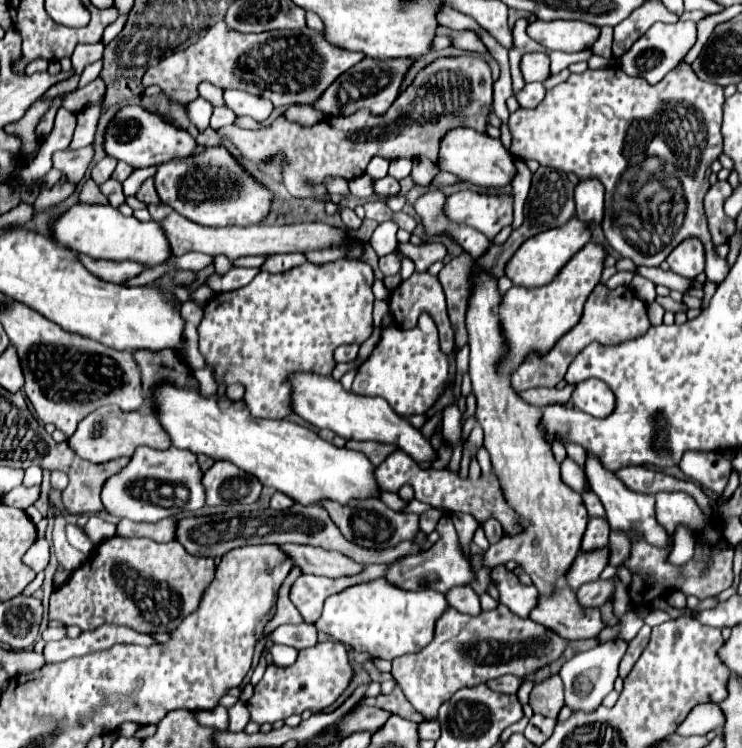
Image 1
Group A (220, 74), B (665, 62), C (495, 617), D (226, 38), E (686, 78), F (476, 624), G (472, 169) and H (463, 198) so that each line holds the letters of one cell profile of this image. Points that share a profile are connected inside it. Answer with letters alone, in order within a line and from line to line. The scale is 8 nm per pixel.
A D
B
C F
E
G
H

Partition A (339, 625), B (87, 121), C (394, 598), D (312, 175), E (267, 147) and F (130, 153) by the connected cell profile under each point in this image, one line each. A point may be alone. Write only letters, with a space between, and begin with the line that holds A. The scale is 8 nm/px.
A C
B
D E
F

